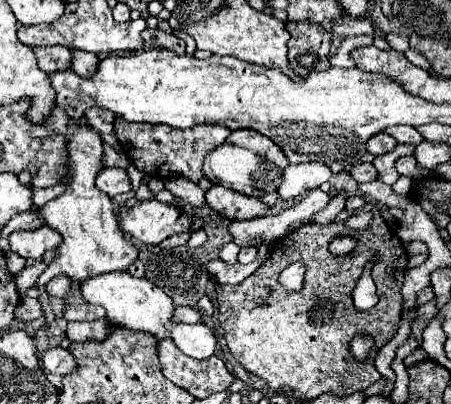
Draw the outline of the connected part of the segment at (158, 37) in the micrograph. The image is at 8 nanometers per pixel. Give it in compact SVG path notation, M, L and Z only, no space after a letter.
M147 28L147 30L143 30L141 36L143 36L147 48L167 48L167 50L173 50L175 54L185 54L185 40L165 34L159 28L155 28L155 30Z

